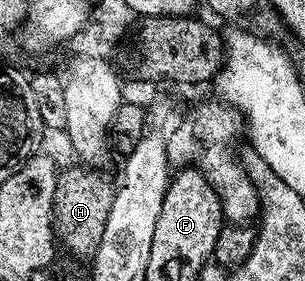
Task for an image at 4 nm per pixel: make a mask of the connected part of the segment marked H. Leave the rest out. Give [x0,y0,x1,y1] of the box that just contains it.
[54,165,115,260]

